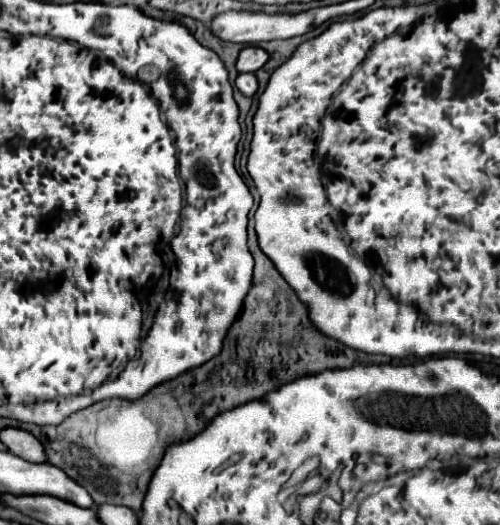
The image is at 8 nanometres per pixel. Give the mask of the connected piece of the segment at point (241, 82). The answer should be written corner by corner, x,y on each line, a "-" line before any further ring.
239,74
237,80
235,80
235,84
241,90
241,94
245,94
245,96
255,96
255,92
259,88
255,74

